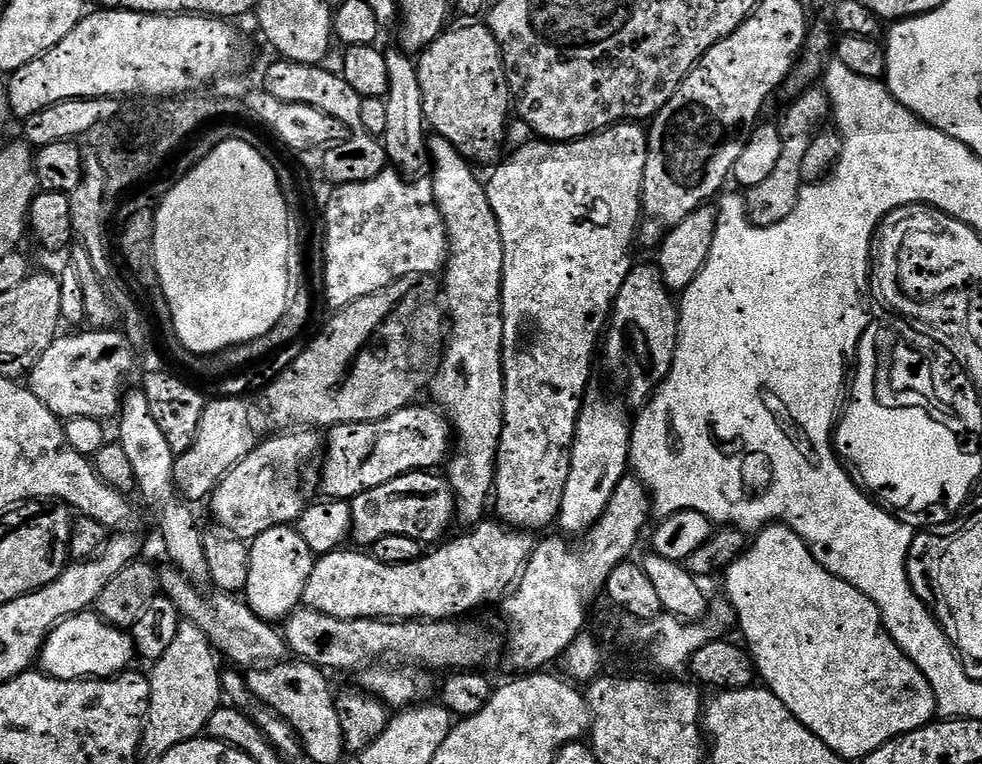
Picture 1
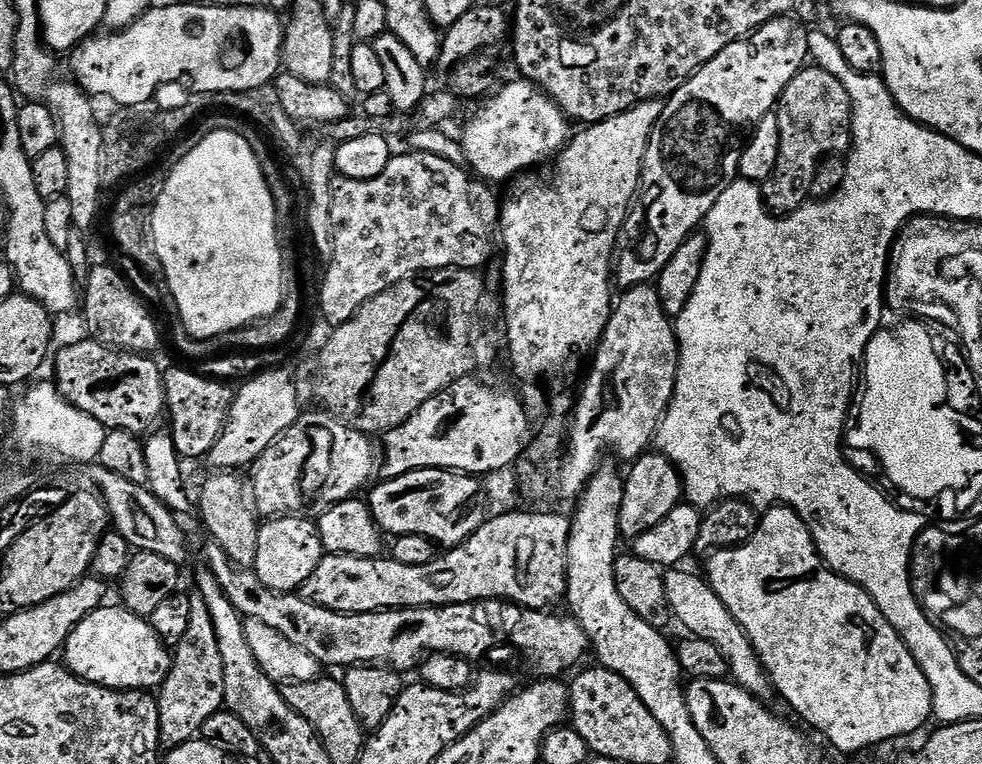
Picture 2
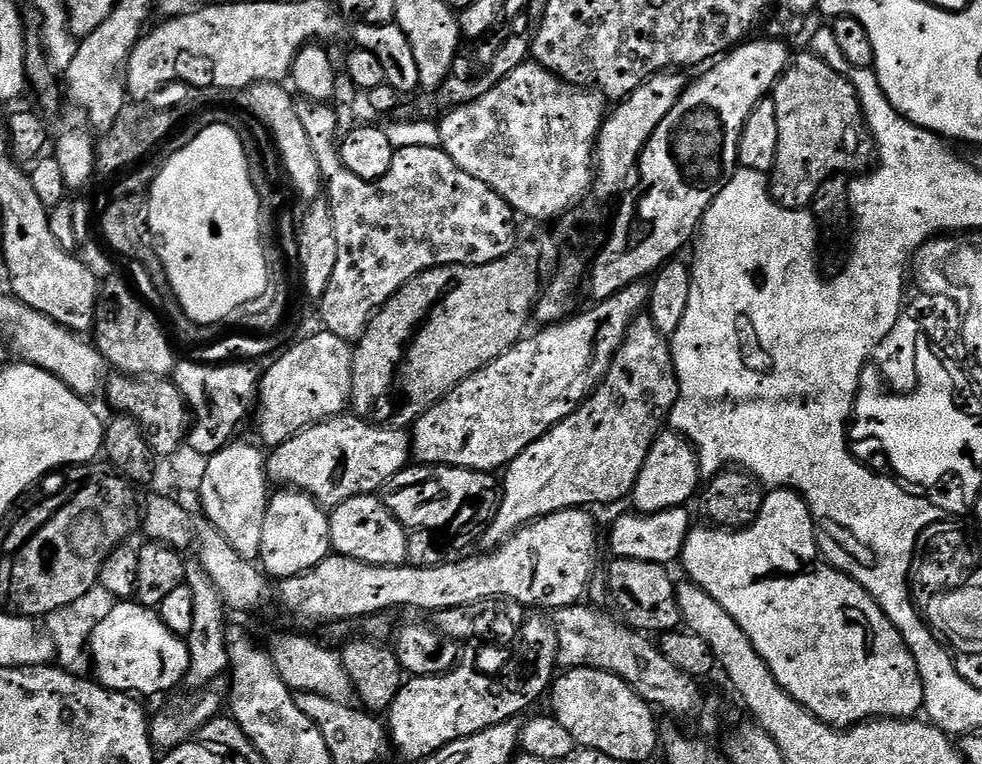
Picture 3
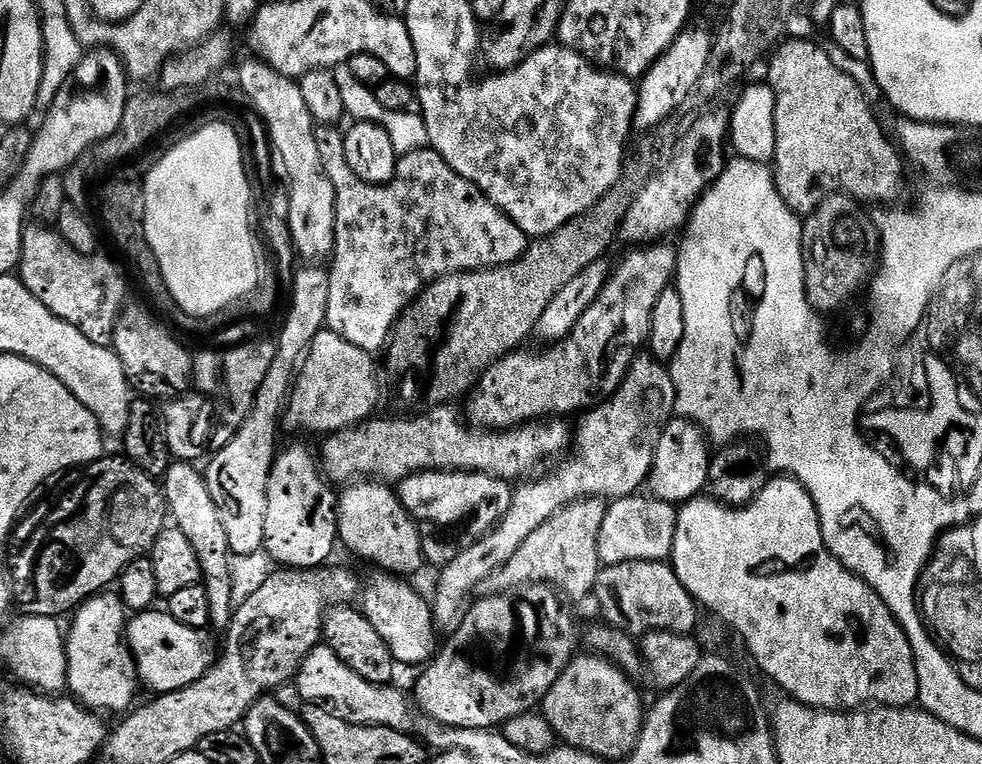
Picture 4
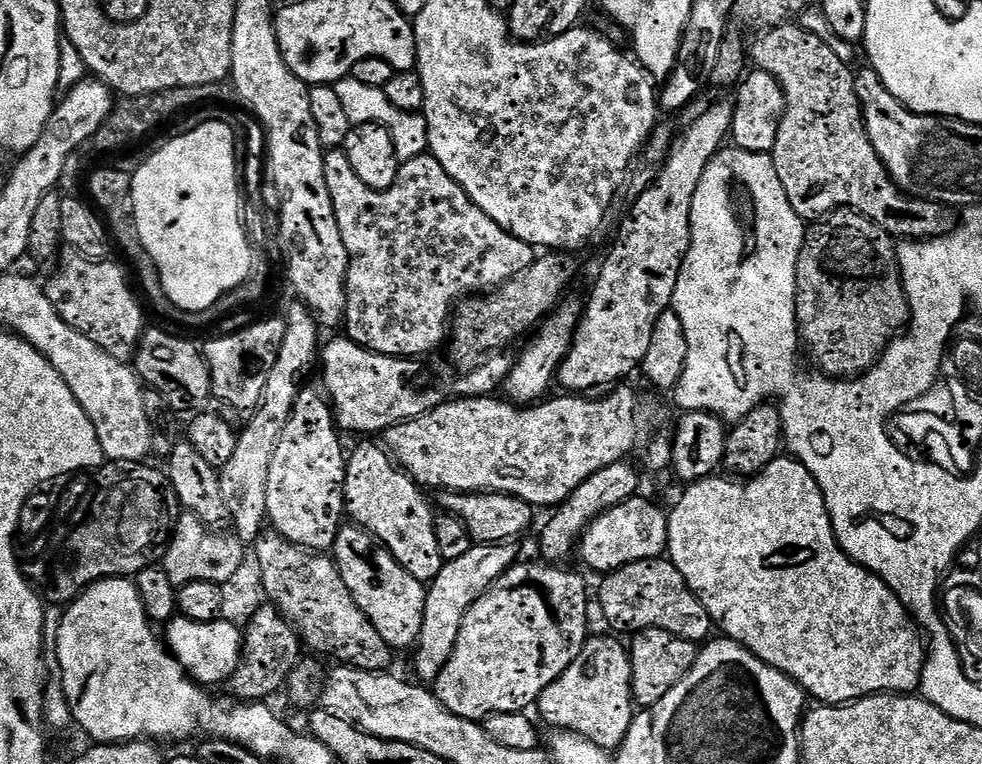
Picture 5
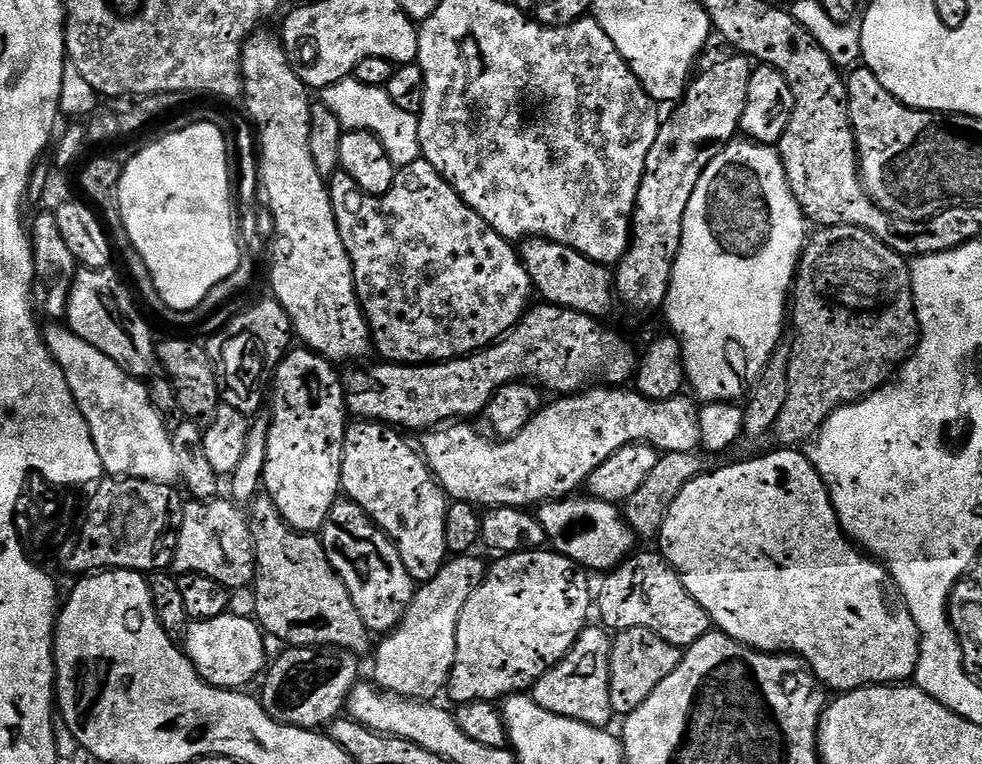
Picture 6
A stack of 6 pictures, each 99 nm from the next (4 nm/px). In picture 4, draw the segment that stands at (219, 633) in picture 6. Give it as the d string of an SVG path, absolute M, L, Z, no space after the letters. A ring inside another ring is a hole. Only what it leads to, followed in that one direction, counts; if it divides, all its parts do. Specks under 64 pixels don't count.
M167 610L137 612L127 621L126 639L136 662L139 683L153 688L153 693L177 692L202 678L212 669L218 655L213 633L203 628L182 626Z

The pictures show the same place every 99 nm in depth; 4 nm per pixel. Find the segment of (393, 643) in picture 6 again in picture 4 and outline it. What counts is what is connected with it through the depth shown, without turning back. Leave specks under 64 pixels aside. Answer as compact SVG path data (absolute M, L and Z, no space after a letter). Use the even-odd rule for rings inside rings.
M641 354L628 367L618 390L600 402L593 412L587 412L583 413L584 421L575 425L570 451L555 465L557 468L549 476L541 475L531 482L521 483L515 489L510 506L499 517L500 525L477 544L461 547L458 558L454 558L450 566L439 569L436 600L431 601L431 606L433 617L441 625L452 619L455 621L469 603L468 595L475 588L477 591L486 578L506 567L518 546L522 546L542 522L554 518L559 508L585 498L603 498L608 502L620 500L624 496L637 495L647 485L656 447L664 427L673 420L676 412L672 373L655 356Z

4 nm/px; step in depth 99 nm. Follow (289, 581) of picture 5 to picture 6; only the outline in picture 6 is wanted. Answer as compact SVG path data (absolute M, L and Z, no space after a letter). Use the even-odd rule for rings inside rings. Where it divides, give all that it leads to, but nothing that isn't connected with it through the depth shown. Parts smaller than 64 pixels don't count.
M267 494L257 495L247 505L246 515L256 551L255 619L261 629L271 639L273 636L285 640L285 645L294 648L345 648L364 654L369 647L369 651L374 644L373 637L358 610L354 610L342 578L330 566L323 539L294 530L280 517L278 506L274 506Z

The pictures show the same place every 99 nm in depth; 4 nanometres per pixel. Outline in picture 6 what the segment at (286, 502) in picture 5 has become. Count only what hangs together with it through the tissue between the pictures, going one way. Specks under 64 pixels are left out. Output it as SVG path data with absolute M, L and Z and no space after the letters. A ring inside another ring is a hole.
M307 346L299 347L293 347L276 365L274 391L270 396L270 408L272 404L273 412L270 412L268 421L268 445L262 488L272 499L274 506L278 506L278 514L288 525L299 532L316 534L323 529L330 510L342 492L340 479L346 427L346 389L329 361Z

